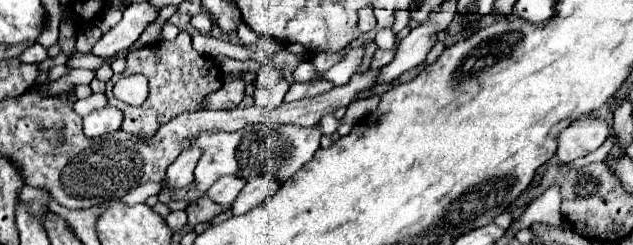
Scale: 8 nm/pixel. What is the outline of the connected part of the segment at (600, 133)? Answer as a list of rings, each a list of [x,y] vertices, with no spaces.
[[[584,116],[574,120],[558,134],[558,162],[568,164],[580,156],[594,152],[608,138],[608,126],[602,118]]]

